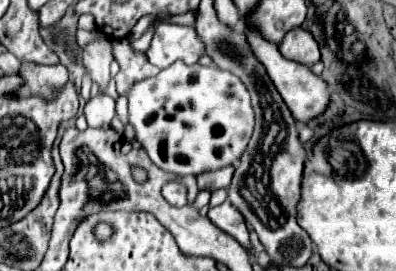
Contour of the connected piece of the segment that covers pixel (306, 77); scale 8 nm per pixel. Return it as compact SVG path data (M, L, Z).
M246 27L244 33L248 35L248 43L250 43L254 55L264 63L264 67L266 67L270 79L274 81L278 93L282 95L284 103L288 105L292 117L294 117L298 123L310 123L312 119L320 117L320 115L328 109L328 103L330 103L328 83L326 83L322 77L314 75L314 73L310 71L310 67L304 67L304 65L300 65L300 63L296 63L296 61L290 61L290 59L284 59L284 57L280 55L278 47L272 45L272 43L268 43L268 41L264 41L264 39L260 39L260 35L256 35L256 31L252 31L252 29Z

